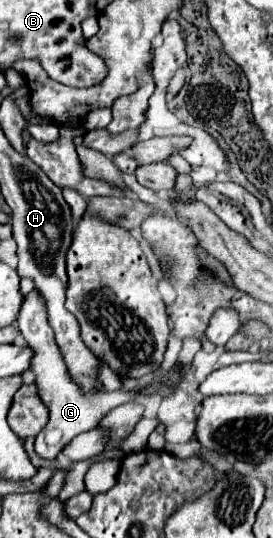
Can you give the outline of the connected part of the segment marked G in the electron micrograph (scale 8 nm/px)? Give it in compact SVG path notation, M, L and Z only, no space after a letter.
M36 290L30 292L22 304L22 310L18 314L18 328L24 336L24 340L28 342L28 346L34 350L34 362L32 362L30 370L36 374L36 384L40 388L40 396L50 410L50 422L36 436L36 444L34 444L34 450L40 458L54 460L58 456L58 452L72 438L96 428L98 422L102 420L102 414L106 414L106 410L112 410L114 406L120 406L122 402L136 400L134 394L130 394L126 390L106 392L106 394L104 394L104 390L102 390L102 394L82 394L82 390L78 390L78 386L74 386L74 382L70 382L70 374L66 374L66 366L62 366L62 356L58 354L58 346L54 342L54 332L46 320L44 302Z

